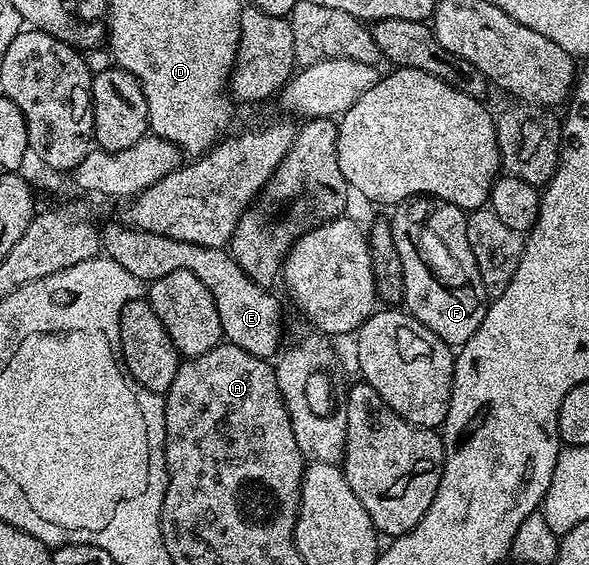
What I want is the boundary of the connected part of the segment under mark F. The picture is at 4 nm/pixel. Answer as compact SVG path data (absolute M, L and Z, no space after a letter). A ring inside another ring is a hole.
M397 214L389 217L393 231L393 243L397 243L397 255L401 255L401 271L403 272L403 301L406 312L416 317L421 324L429 327L433 335L437 335L446 345L461 347L481 327L481 319L485 319L489 298L487 293L449 293L449 287L443 289L443 281L437 285L429 279L423 269L423 261L419 259L419 247L415 239L407 239L407 227L399 225ZM441 287L441 293L439 293Z

